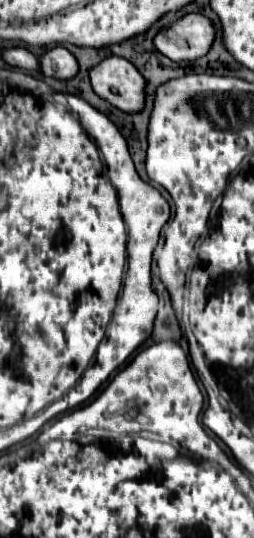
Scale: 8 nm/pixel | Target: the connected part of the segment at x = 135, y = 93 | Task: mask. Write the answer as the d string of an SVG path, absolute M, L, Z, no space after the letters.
M119 56L103 58L89 70L95 94L123 112L139 112L145 102L145 80L137 68Z

